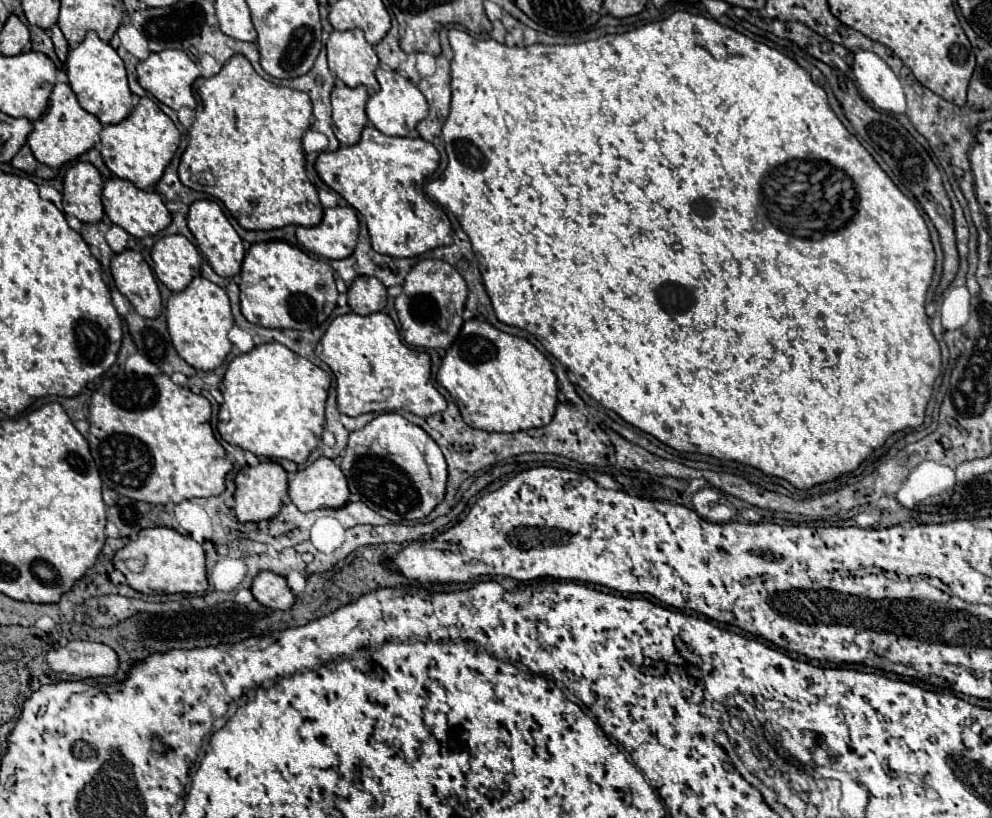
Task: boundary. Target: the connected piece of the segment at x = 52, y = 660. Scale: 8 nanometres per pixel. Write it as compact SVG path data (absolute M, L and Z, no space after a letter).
M68 642L66 646L48 652L48 666L54 672L80 678L114 676L118 664L118 654L100 642Z

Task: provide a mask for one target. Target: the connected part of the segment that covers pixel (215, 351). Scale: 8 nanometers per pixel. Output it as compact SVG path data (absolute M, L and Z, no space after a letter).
M196 276L186 290L176 292L166 302L168 332L176 352L196 370L216 370L228 356L232 342L226 338L228 330L234 326L230 298L214 282Z

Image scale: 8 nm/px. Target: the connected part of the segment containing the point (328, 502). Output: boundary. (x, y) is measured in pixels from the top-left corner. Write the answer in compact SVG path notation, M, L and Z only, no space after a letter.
M322 456L312 466L294 474L288 494L302 512L310 512L344 506L350 490L342 470L330 458Z

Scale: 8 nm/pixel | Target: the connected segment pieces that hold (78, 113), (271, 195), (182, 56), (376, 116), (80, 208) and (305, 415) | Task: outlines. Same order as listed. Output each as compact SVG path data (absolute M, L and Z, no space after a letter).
M56 84L48 102L48 110L34 122L34 130L28 136L28 146L32 148L32 154L40 164L60 168L66 162L72 162L80 154L94 148L100 130L100 120L94 114L80 108L76 96L72 94L72 88L68 84Z
M242 54L232 56L216 76L196 80L196 92L202 102L202 112L196 112L188 148L178 166L180 182L192 190L218 198L246 230L274 230L288 224L320 224L324 208L318 200L316 188L306 176L302 150L302 136L310 128L312 116L308 94L264 80Z
M162 50L158 54L150 54L146 60L138 64L138 82L144 90L148 90L154 98L162 104L170 106L172 110L180 110L182 106L196 108L196 98L192 92L194 80L200 76L198 66L190 60L184 50Z
M376 70L376 78L380 84L380 90L368 98L366 104L366 116L368 120L386 136L408 136L420 120L428 116L428 102L424 94L404 76L396 74L394 70Z
M78 162L66 172L62 196L68 202L64 204L66 216L76 216L84 224L102 220L102 176L90 162Z
M272 342L236 356L224 374L224 402L218 412L218 432L232 444L256 456L306 462L324 430L324 404L330 374L298 356L284 344Z

